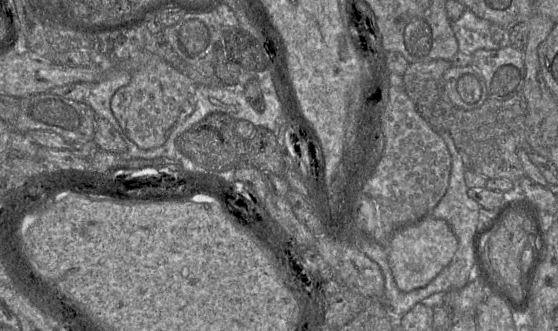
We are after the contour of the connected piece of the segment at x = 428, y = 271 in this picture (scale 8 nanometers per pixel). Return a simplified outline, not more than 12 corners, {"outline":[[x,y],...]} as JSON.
{"outline":[[427,215],[396,230],[388,263],[407,293],[449,265],[458,239]]}

